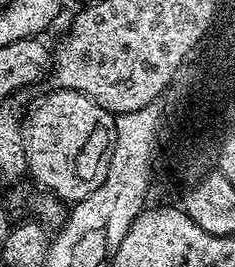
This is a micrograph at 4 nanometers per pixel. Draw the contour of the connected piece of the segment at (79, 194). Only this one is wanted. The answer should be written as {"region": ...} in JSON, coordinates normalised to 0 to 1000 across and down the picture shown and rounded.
{"region":[[[289,330],[217,337],[106,434],[115,644],[238,749],[357,749],[464,652],[464,607],[489,558],[494,438],[396,367]]]}

